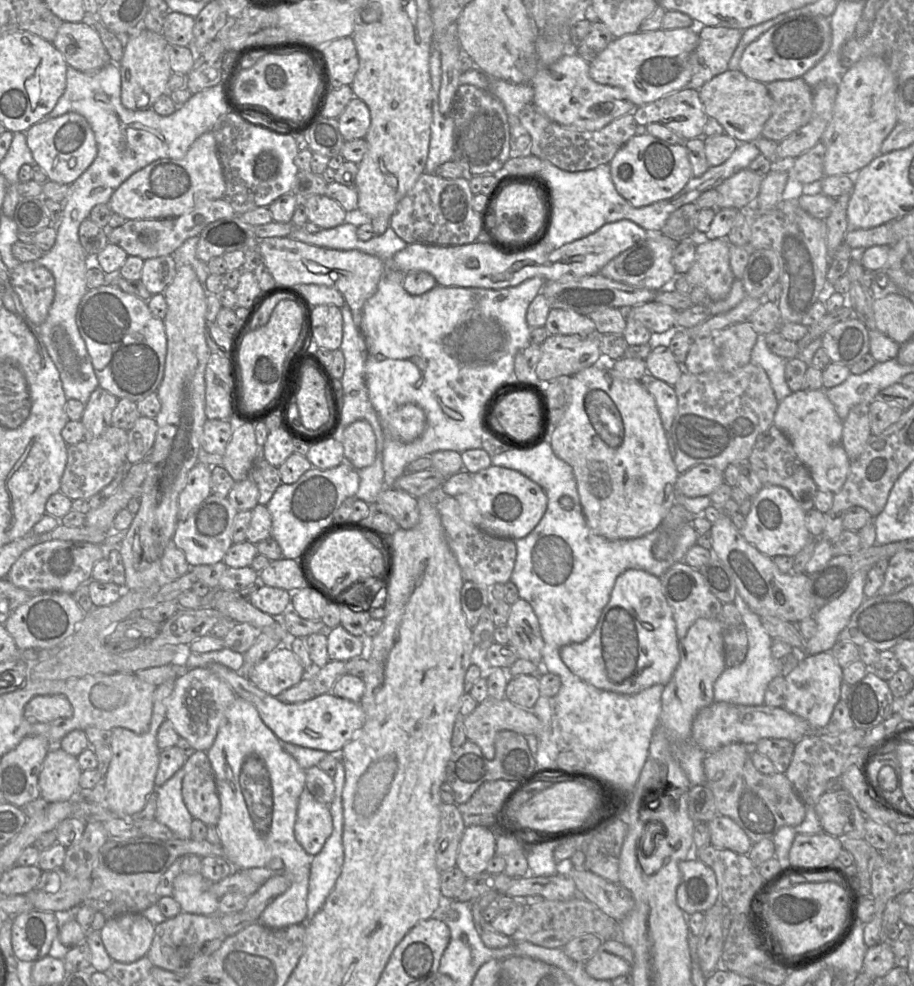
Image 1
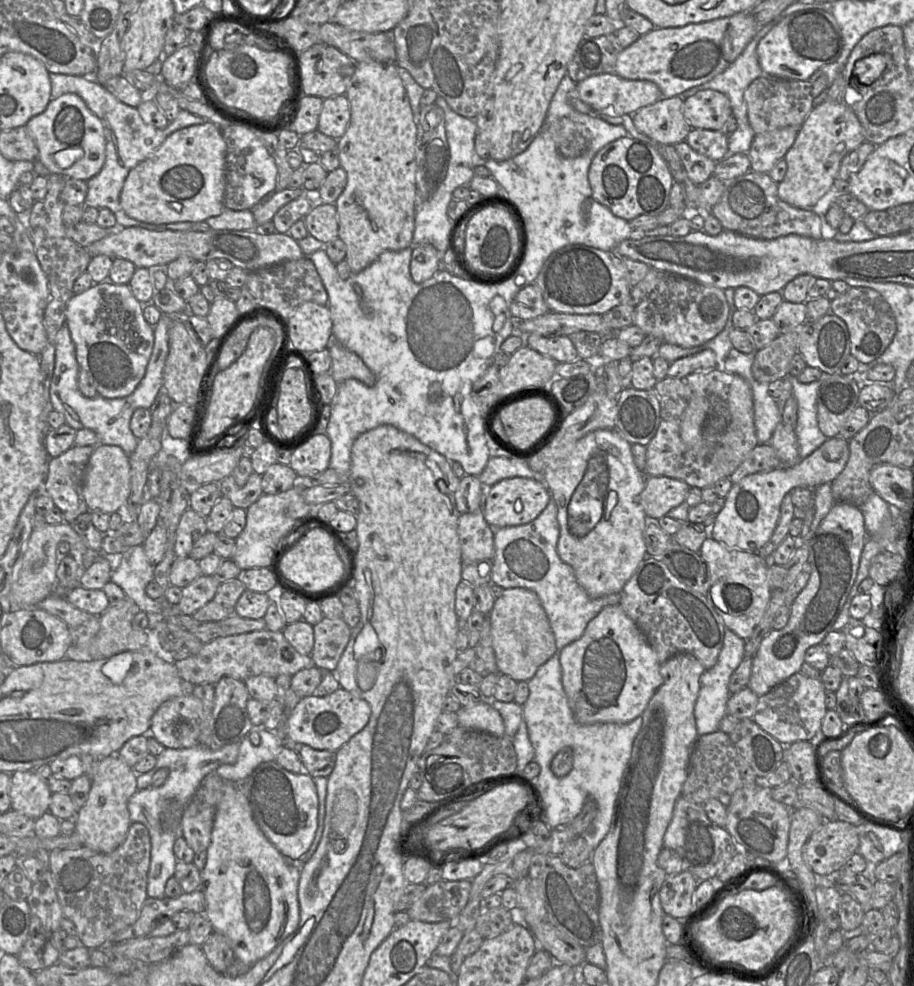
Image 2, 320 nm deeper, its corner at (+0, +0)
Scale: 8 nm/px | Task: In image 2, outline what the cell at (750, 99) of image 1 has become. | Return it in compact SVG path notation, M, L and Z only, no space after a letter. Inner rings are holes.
M713 89L699 91L683 103L683 115L692 129L723 131L732 114L729 98Z

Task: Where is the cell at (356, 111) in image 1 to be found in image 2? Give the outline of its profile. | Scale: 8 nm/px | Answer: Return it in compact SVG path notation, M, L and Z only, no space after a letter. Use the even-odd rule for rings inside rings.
M337 95L323 100L317 130L339 140L350 121L350 104L346 95Z

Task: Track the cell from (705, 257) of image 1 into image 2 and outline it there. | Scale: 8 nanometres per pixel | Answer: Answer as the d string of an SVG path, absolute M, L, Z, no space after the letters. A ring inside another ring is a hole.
M651 269L643 280L632 286L627 303L633 308L633 325L641 328L647 336L655 336L663 343L683 348L699 346L716 337L724 329L729 313L729 305L723 289L655 269Z

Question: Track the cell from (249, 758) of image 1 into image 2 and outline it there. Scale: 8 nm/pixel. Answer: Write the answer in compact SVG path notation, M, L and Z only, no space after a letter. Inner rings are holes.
M227 782L223 796L215 808L214 822L211 830L211 838L208 848L206 849L206 863L201 870L200 889L205 897L206 908L204 914L211 922L213 931L223 934L230 942L235 959L245 966L252 966L257 961L271 953L284 939L296 931L299 920L299 903L298 903L298 884L300 878L300 868L295 865L294 860L289 860L266 838L263 832L256 824L247 796L241 791L235 782Z

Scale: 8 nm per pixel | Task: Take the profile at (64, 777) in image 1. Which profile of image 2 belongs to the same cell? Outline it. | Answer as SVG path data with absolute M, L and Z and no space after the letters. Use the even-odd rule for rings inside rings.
M28 770L11 773L9 796L12 810L36 820L49 812L52 792L47 779Z

